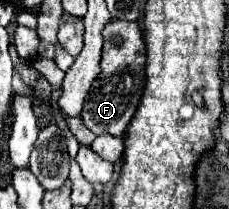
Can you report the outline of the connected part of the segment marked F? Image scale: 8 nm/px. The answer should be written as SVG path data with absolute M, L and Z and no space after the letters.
M113 19L103 29L103 61L101 61L101 75L93 81L89 97L85 99L81 119L85 125L101 135L101 133L113 133L117 137L123 137L123 133L129 127L129 121L133 119L137 111L139 97L145 91L145 61L147 61L147 47L143 41L143 33L137 21L125 21L125 19Z

